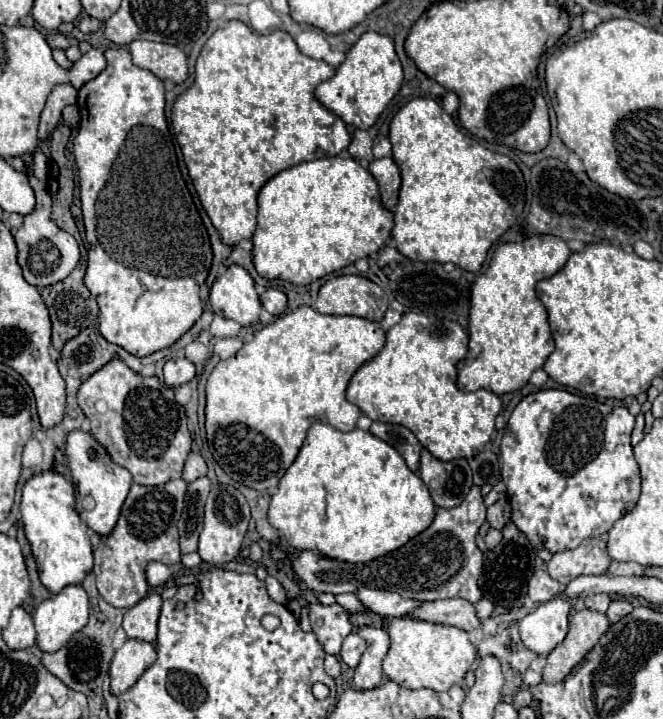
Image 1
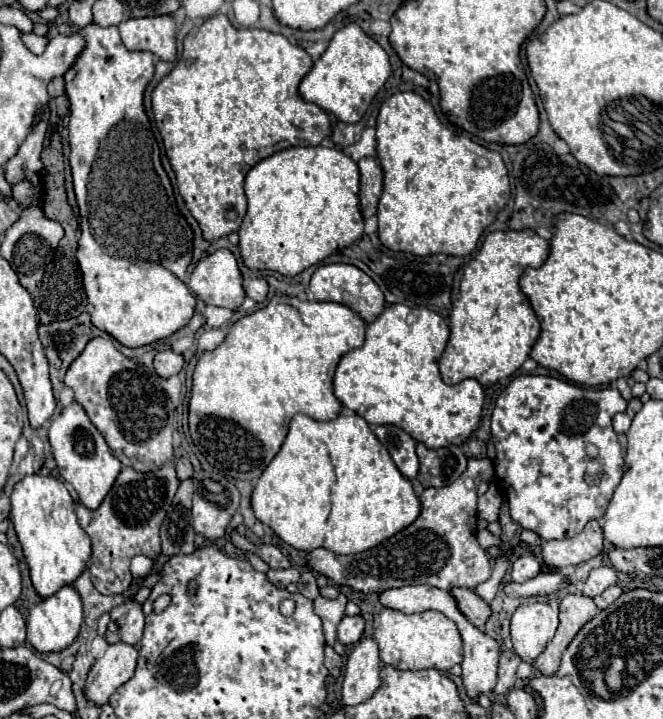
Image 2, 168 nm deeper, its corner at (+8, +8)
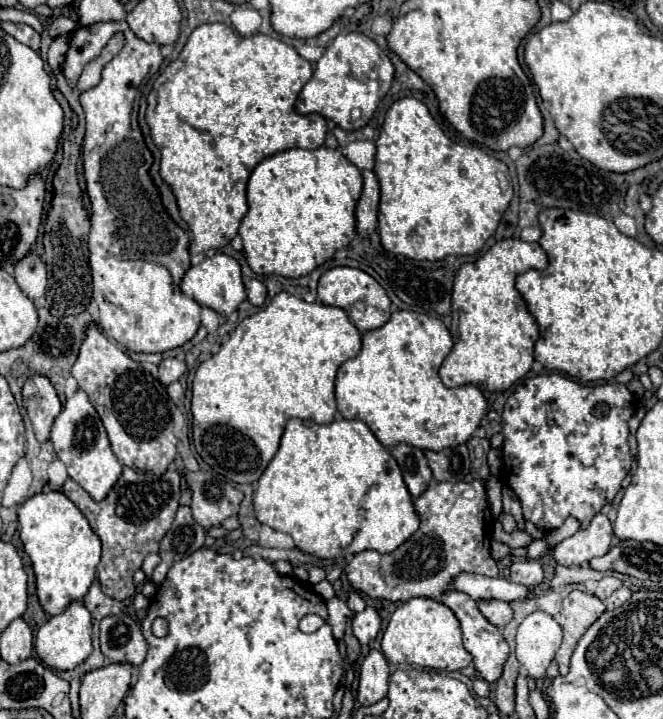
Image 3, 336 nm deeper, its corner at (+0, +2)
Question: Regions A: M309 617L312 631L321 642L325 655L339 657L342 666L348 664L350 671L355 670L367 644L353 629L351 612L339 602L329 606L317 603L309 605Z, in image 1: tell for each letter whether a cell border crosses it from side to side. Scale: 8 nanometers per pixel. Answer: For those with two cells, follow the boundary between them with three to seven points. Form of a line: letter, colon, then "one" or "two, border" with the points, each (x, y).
A: two, border (354, 630), (341, 643), (339, 656)

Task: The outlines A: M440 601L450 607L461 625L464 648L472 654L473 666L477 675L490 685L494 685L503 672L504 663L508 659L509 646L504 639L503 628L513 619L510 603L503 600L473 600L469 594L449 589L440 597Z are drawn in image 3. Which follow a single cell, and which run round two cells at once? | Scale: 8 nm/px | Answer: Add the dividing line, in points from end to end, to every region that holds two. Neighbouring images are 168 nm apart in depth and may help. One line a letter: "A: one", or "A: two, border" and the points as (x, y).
A: two, border (477, 601), (476, 604), (479, 611), (502, 631)

